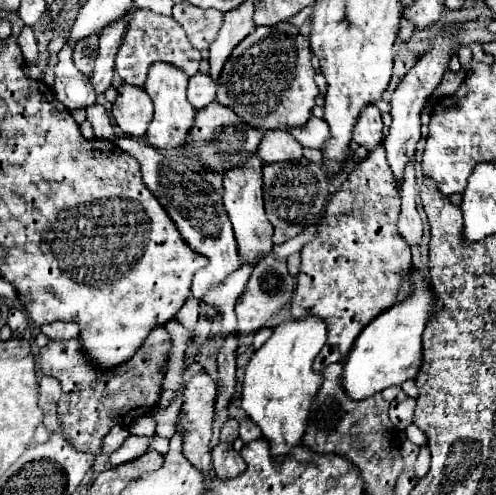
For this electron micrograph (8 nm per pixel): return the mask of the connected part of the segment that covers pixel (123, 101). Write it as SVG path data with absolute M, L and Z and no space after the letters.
M122 84L118 88L118 98L112 106L112 114L116 124L126 136L142 138L148 130L148 124L152 120L154 108L150 96L146 96L144 88Z

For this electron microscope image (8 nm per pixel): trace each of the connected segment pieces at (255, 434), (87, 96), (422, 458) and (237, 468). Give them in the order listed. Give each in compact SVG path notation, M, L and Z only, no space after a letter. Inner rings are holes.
M244 418L244 420L240 420L240 440L244 442L244 444L248 444L248 442L252 442L252 440L258 440L258 438L262 438L262 432L260 432L260 428L250 420L250 418Z
M64 46L58 54L60 62L54 68L54 93L56 99L68 110L88 108L96 103L96 92L88 77L80 74L72 64L72 48Z
M424 444L424 446L420 446L420 454L418 454L418 458L416 458L416 464L414 464L416 476L418 476L418 478L426 476L428 468L430 468L430 448Z
M220 442L212 450L212 462L218 478L234 478L246 470L246 462L238 452L234 452L232 444Z

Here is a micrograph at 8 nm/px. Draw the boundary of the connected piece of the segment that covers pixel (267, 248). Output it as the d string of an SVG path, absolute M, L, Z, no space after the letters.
M254 154L250 160L246 160L244 166L232 168L224 174L224 188L222 188L222 200L224 208L232 220L234 232L236 232L236 242L240 256L244 264L256 264L262 260L262 256L270 254L274 244L272 244L272 224L268 222L264 214L264 200L262 200L262 160Z

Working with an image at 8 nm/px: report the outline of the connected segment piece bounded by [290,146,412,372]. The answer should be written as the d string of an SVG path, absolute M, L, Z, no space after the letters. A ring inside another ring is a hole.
M378 146L374 152L370 152L370 156L364 162L354 166L342 188L330 198L330 204L326 206L326 212L320 220L318 234L302 248L302 268L290 310L292 316L298 320L316 316L322 322L326 322L328 340L314 360L316 372L322 372L326 366L334 362L346 360L354 340L358 338L358 332L362 332L362 328L366 328L366 324L370 324L374 316L386 312L386 308L394 304L398 286L412 264L410 248L396 228L398 214L400 214L400 196L392 182L392 170L386 162L386 152L382 146Z

